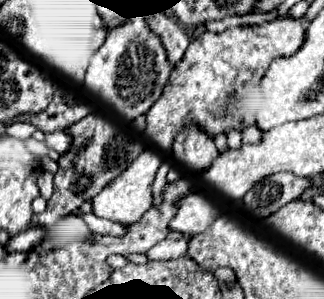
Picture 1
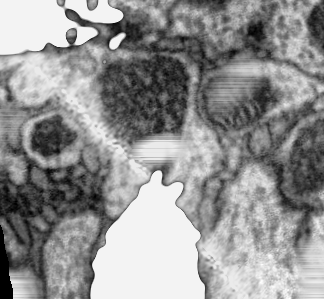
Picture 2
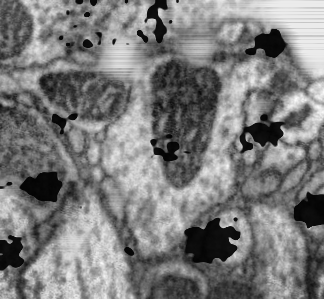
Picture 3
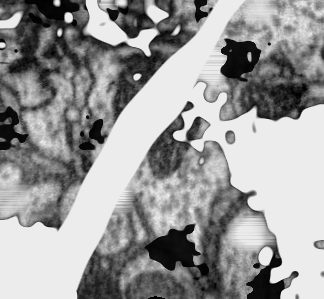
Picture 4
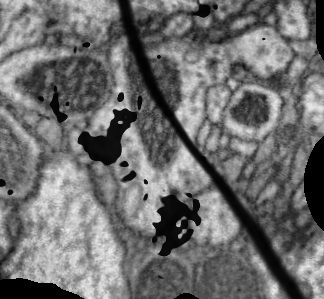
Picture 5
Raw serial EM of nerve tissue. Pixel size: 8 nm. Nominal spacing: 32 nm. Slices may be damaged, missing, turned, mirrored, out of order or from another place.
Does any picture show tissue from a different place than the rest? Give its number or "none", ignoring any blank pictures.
1

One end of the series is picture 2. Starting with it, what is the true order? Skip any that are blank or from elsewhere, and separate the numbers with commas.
2, 5, 3, 4

